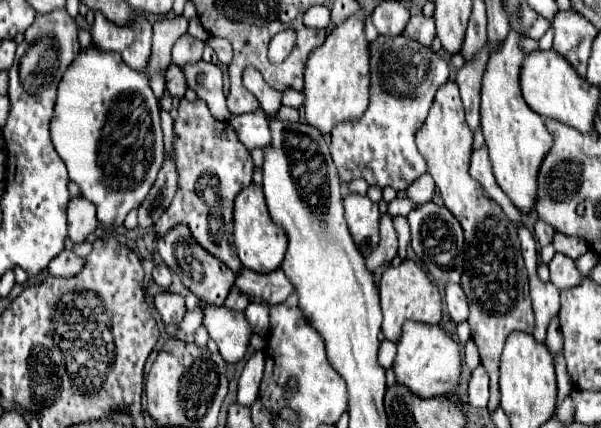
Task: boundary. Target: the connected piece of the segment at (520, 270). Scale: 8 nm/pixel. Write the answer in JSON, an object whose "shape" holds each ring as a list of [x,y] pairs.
{"shape":[[[448,80],[444,86],[440,86],[426,122],[416,132],[416,146],[428,160],[430,176],[434,178],[444,204],[464,230],[464,272],[460,286],[464,288],[470,306],[468,324],[472,338],[490,376],[488,410],[494,412],[500,406],[498,364],[504,342],[514,330],[520,330],[520,326],[534,326],[534,310],[528,296],[528,274],[524,268],[516,226],[494,200],[488,200],[484,188],[480,188],[480,184],[476,184],[468,172],[472,132],[464,118],[464,106],[456,82]]]}

